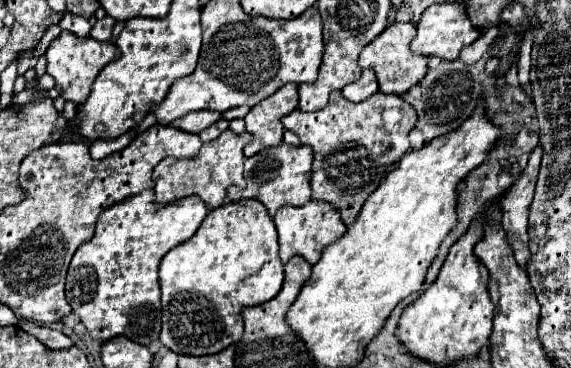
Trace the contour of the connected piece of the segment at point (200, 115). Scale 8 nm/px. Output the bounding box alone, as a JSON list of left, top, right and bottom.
[169,112,221,134]

